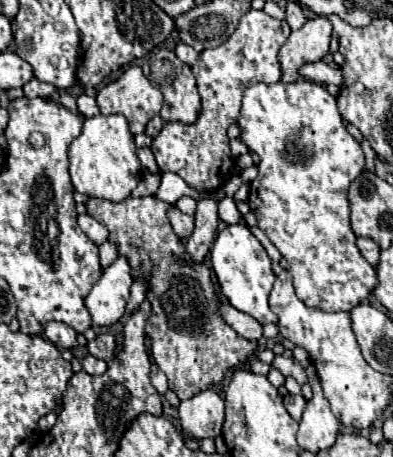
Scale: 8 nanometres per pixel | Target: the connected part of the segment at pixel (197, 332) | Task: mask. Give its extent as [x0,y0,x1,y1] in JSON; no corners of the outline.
[87,196,259,400]

